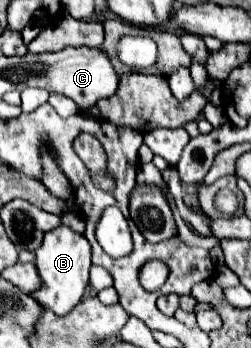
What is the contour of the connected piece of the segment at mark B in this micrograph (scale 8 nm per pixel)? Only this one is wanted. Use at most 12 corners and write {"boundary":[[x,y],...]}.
{"boundary":[[68,226],[34,252],[30,296],[58,316],[84,296],[92,246]]}

